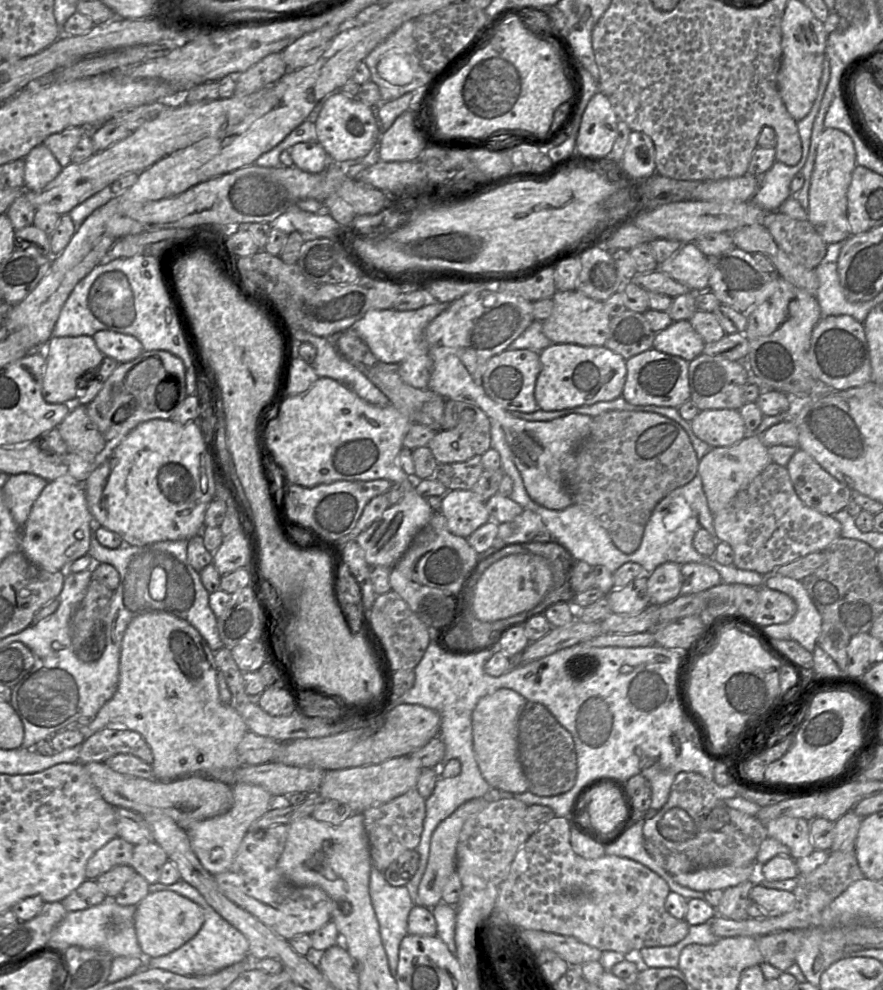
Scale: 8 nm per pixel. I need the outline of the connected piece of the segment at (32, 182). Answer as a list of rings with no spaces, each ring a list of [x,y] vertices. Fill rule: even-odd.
[[[44,143],[35,146],[24,160],[24,188],[27,192],[41,191],[62,170],[62,166]]]

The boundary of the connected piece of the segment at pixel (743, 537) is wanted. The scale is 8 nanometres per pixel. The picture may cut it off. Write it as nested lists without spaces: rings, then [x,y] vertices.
[[[773,462],[713,516],[713,526],[717,541],[727,543],[733,549],[733,565],[763,576],[769,576],[780,566],[810,553],[824,551],[841,537],[841,524],[832,515],[823,514],[805,505],[791,483],[787,468]]]

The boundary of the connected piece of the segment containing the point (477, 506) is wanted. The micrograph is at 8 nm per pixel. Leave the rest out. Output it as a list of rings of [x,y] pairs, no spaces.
[[[448,490],[441,502],[441,514],[445,517],[448,530],[457,536],[467,538],[475,530],[490,521],[486,501],[472,490]]]

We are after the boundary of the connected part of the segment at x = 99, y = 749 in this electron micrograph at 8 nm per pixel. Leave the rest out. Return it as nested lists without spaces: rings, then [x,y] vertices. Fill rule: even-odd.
[[[106,727],[87,737],[80,747],[78,762],[104,762],[117,754],[130,754],[151,764],[153,753],[137,732],[121,727]]]

